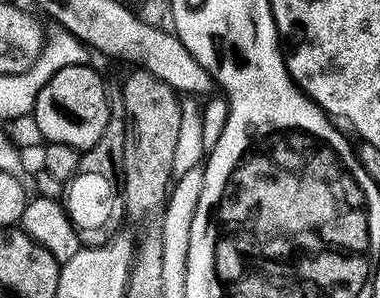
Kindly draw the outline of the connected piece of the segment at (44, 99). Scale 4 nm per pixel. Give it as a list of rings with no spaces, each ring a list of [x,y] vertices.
[[[92,66],[61,68],[40,90],[33,115],[47,142],[64,142],[82,152],[101,140],[101,132],[105,132],[105,124],[111,119],[111,103],[102,76]]]

